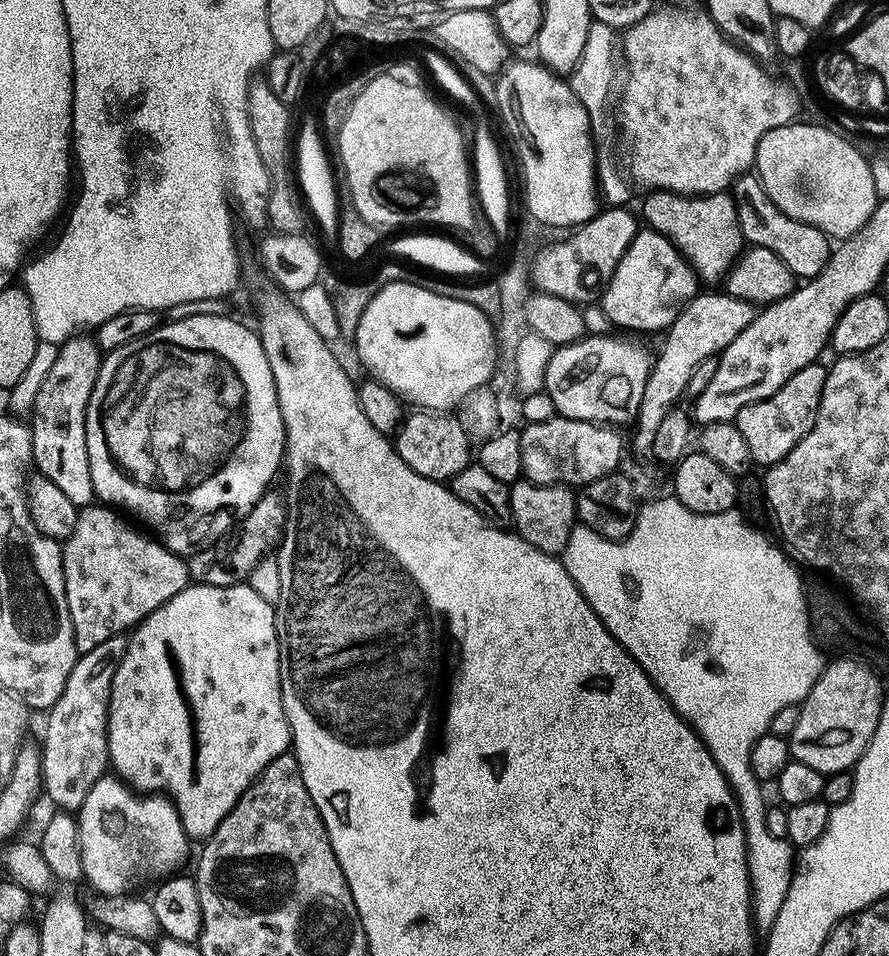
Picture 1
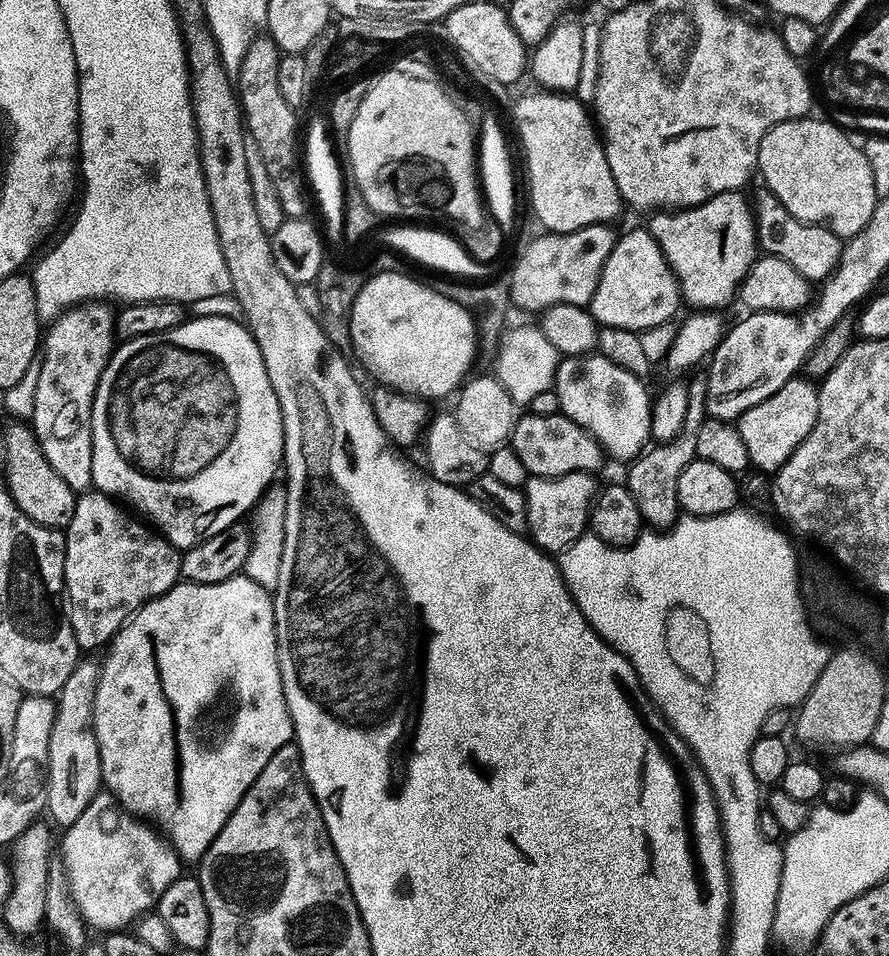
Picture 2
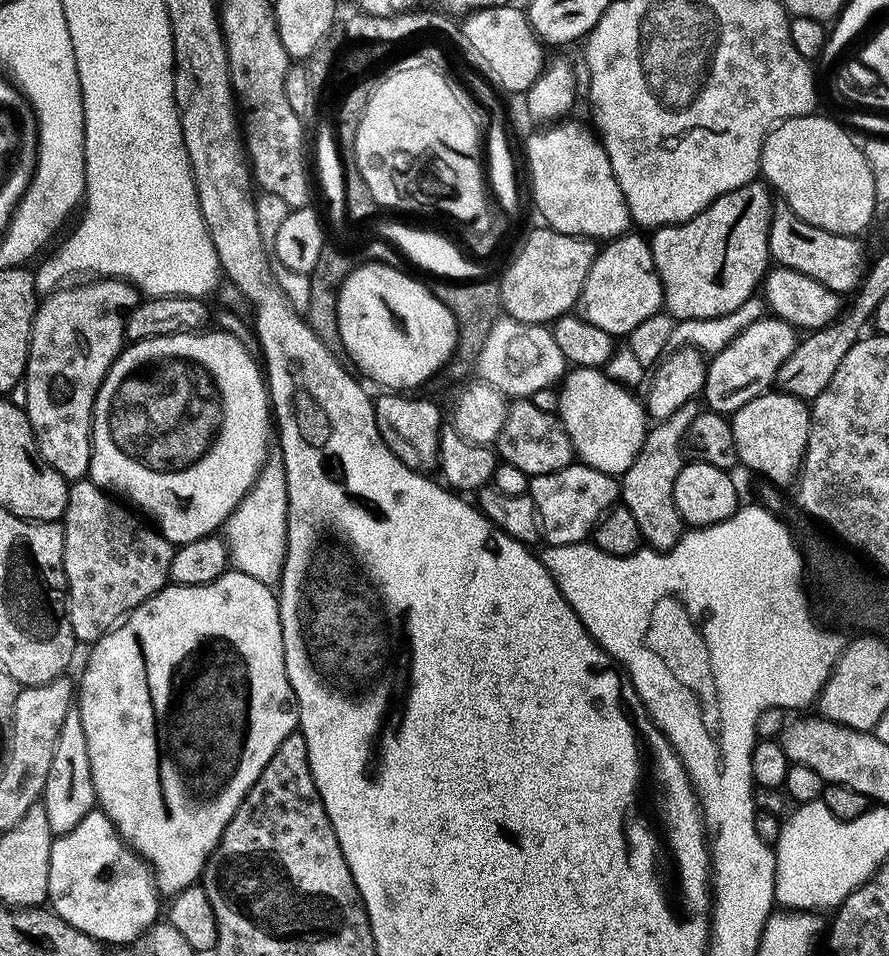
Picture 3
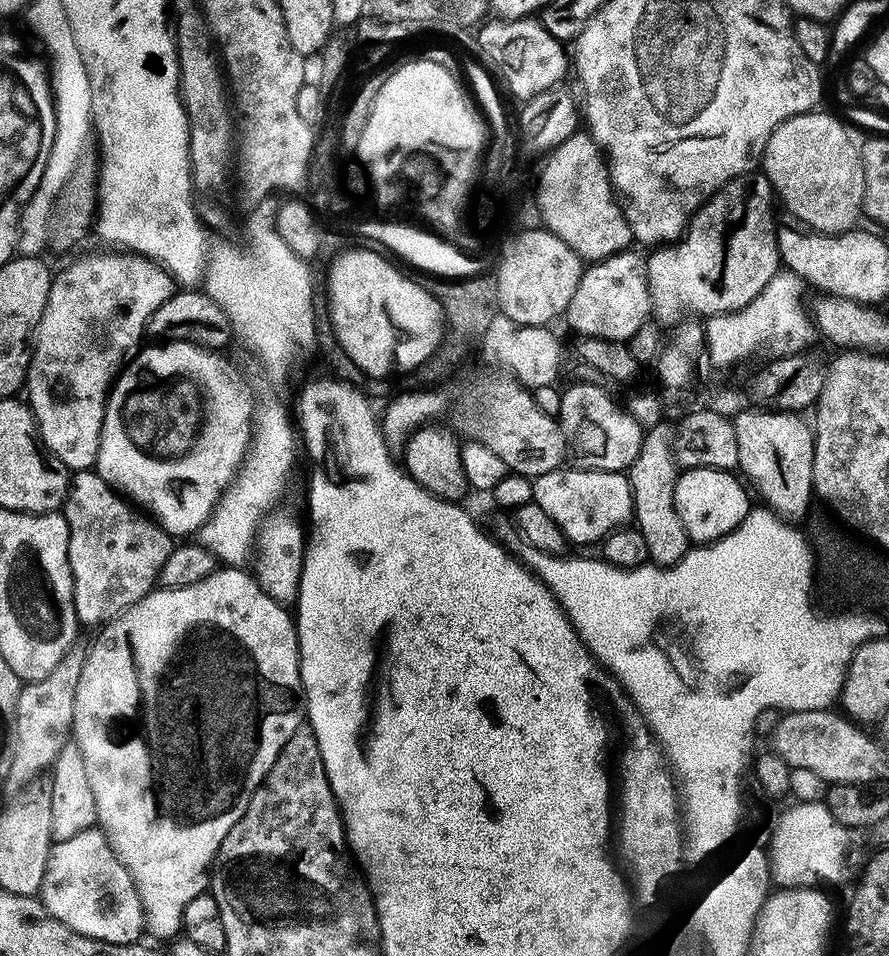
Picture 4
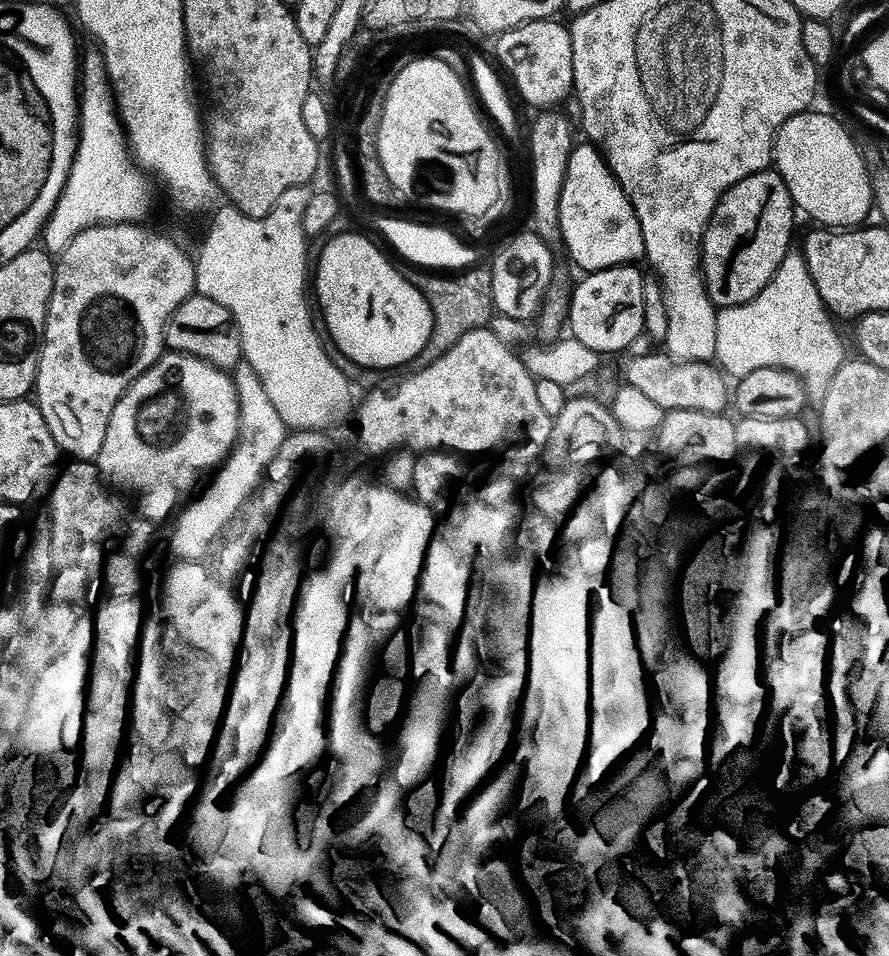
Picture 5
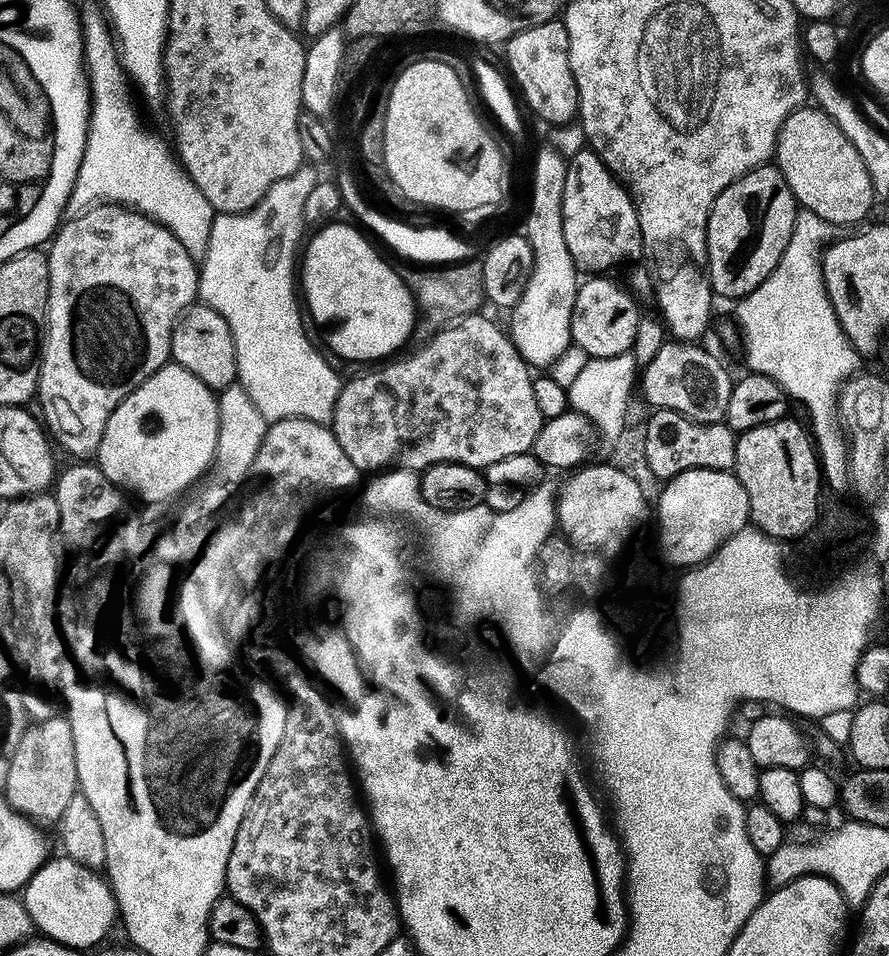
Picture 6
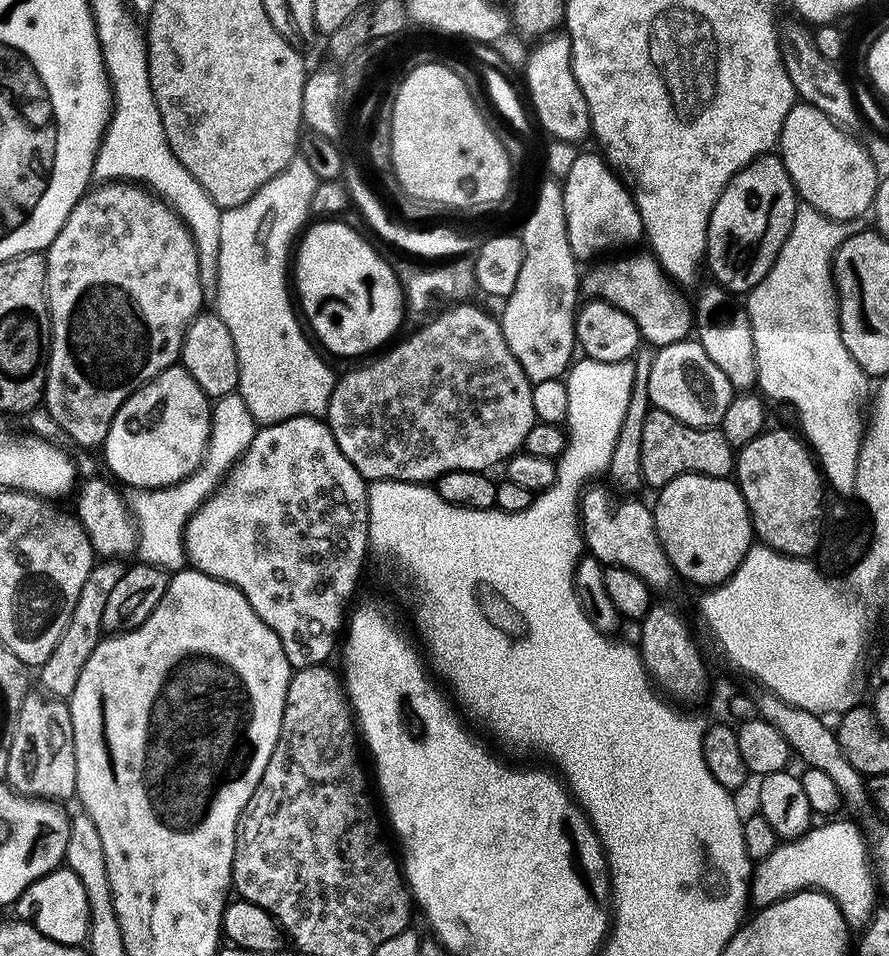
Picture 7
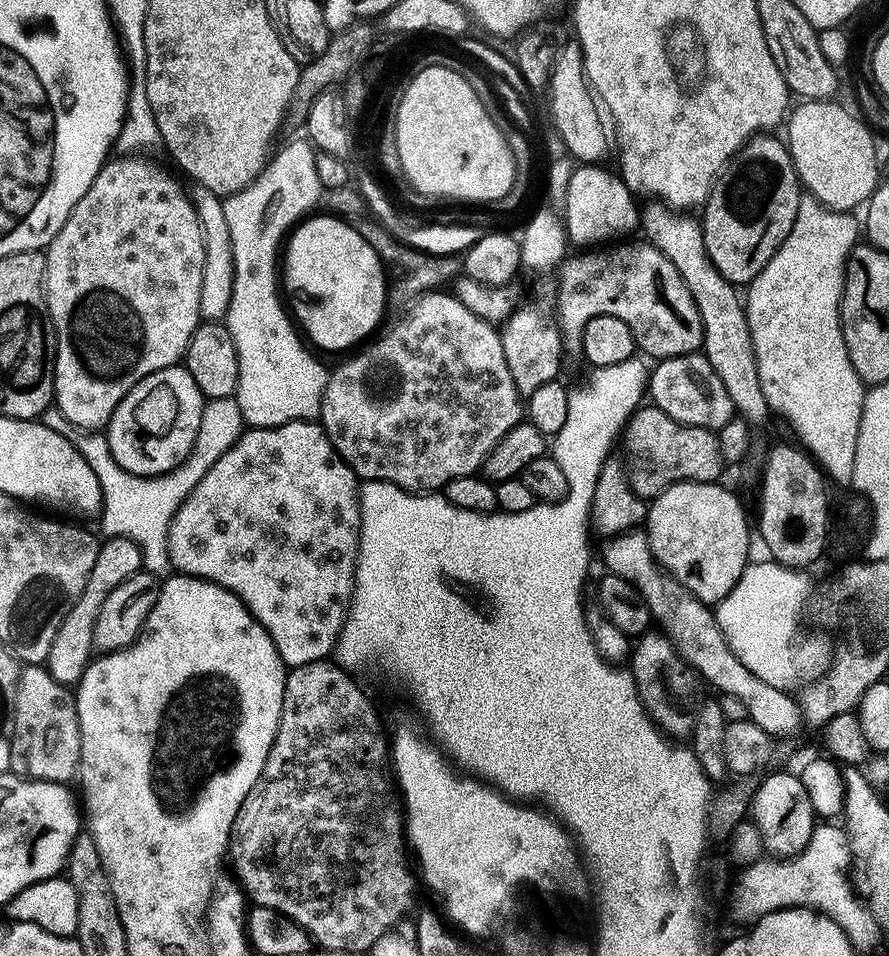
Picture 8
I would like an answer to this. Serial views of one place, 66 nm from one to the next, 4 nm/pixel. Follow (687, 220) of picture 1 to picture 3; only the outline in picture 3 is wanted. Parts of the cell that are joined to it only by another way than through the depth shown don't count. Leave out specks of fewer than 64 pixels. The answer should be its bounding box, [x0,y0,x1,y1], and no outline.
[651,179,774,321]

